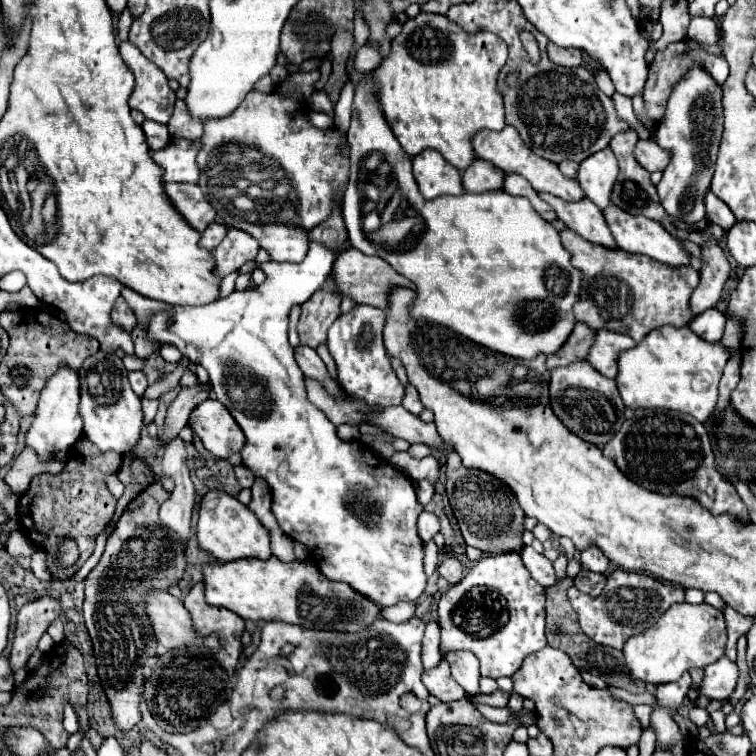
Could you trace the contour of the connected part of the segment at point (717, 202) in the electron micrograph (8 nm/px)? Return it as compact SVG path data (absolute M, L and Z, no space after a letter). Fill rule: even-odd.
M706 192L706 196L704 196L704 206L706 206L706 216L708 216L708 220L710 220L712 224L718 224L718 226L722 226L724 230L728 230L728 228L736 222L732 210L730 210L718 196L714 196L712 192Z

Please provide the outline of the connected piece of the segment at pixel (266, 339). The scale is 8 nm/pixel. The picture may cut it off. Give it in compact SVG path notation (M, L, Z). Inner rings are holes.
M310 244L310 250L308 250L304 262L298 262L298 264L290 264L290 262L257 263L256 267L266 272L266 282L264 284L252 286L250 290L244 290L244 292L236 292L234 290L230 296L220 298L220 300L210 302L210 304L204 304L204 306L174 306L172 310L160 312L160 314L152 316L152 320L150 320L148 338L158 340L160 344L166 344L166 342L176 344L180 348L180 352L188 360L198 362L198 364L202 364L208 370L210 382L212 382L212 392L230 410L230 414L234 416L234 420L238 422L238 426L242 428L242 432L246 436L246 442L244 442L244 446L240 450L242 464L246 468L250 468L254 472L254 476L264 478L268 482L270 490L272 490L272 512L274 512L282 532L288 534L292 540L296 540L296 542L300 542L300 544L304 544L308 548L310 558L318 564L318 568L322 570L322 574L326 578L350 584L362 596L370 598L372 602L376 602L380 606L394 606L394 604L398 604L402 600L416 600L424 592L424 588L426 588L426 576L424 576L424 570L422 570L422 558L424 558L424 554L422 554L422 540L420 540L420 536L416 532L416 520L418 520L418 514L422 512L422 506L416 500L416 486L404 472L394 470L388 462L374 460L374 454L358 441L345 442L338 438L336 426L312 402L308 402L306 390L304 390L304 374L298 368L296 360L294 360L294 348L288 344L288 314L290 314L290 308L294 304L304 304L316 290L320 290L324 286L326 276L330 274L336 256L338 256L338 252L332 252L326 246L322 246L322 244Z

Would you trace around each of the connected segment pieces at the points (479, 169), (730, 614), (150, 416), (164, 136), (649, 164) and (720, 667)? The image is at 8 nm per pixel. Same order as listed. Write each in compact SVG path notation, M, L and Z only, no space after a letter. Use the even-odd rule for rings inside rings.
M476 158L466 170L462 170L462 184L466 192L484 192L484 190L498 190L502 188L504 174L490 162Z
M724 606L726 616L726 628L728 628L728 644L726 644L726 656L730 660L736 660L736 640L740 634L746 634L752 626L752 618L746 618L744 614L734 612L730 606Z
M142 400L142 412L144 412L144 426L142 428L146 428L148 424L154 422L156 408L158 408L158 400Z
M144 120L142 122L142 130L146 134L146 140L148 140L148 146L150 150L158 150L158 148L164 148L170 140L170 134L168 134L168 128L158 124L158 122L150 122L150 120Z
M640 140L634 148L634 156L648 172L664 172L670 162L670 152L662 150L654 140Z
M722 656L718 662L704 668L702 686L692 686L690 692L696 692L698 696L708 696L710 700L726 700L734 690L736 680L738 680L736 664Z

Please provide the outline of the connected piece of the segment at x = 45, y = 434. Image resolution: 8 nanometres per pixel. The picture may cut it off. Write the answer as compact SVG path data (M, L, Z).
M60 368L40 392L36 418L26 432L26 446L32 448L40 462L50 462L56 458L56 452L70 450L74 442L82 436L82 420L78 414L78 400L80 400L80 384L78 374L70 368Z

